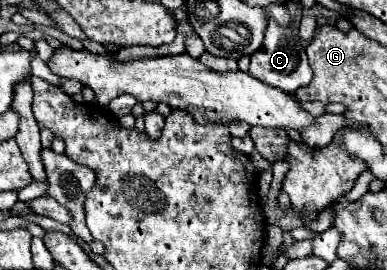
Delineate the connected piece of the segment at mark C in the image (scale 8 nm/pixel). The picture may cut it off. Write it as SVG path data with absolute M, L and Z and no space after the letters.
M270 20L268 28L266 28L266 34L264 34L262 48L252 54L248 74L252 74L254 78L262 80L268 86L276 86L276 88L284 90L286 94L294 94L300 86L310 84L312 70L308 66L306 52L304 52L304 46L302 46L302 40L300 40L298 32L294 28L286 28L286 26L276 24L274 20Z

